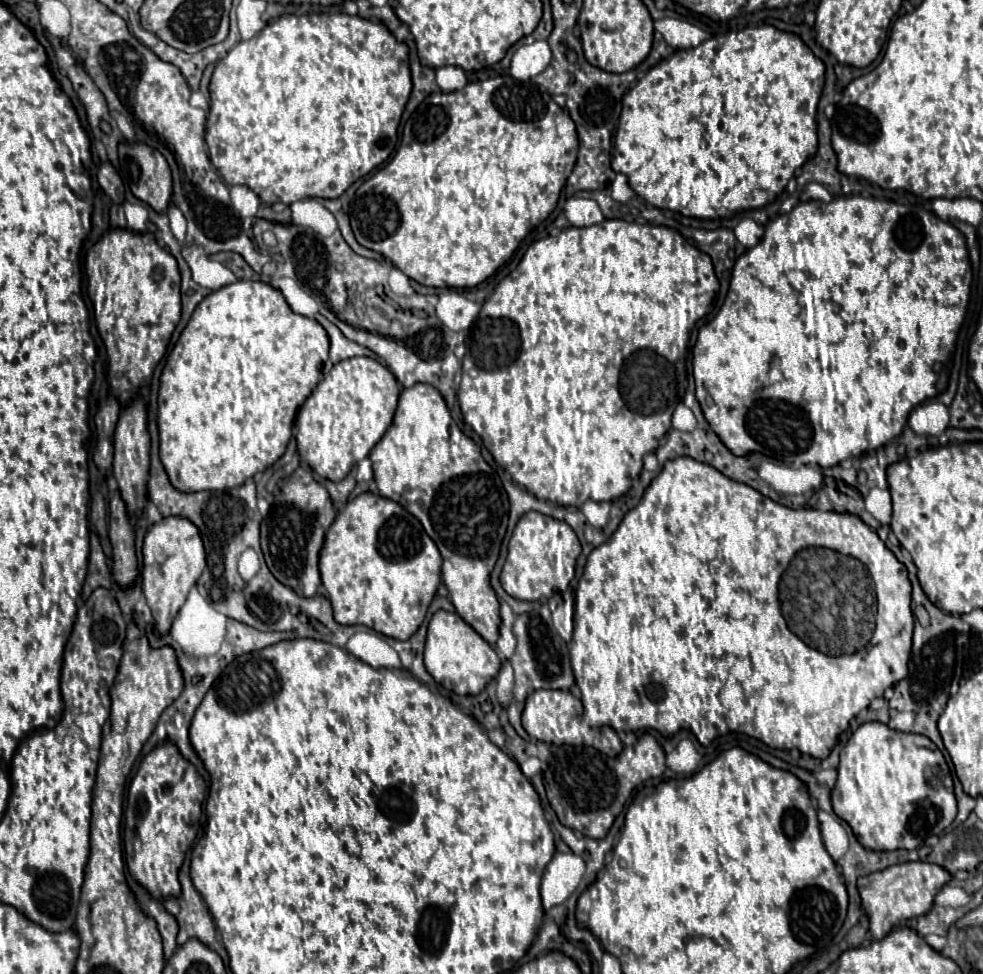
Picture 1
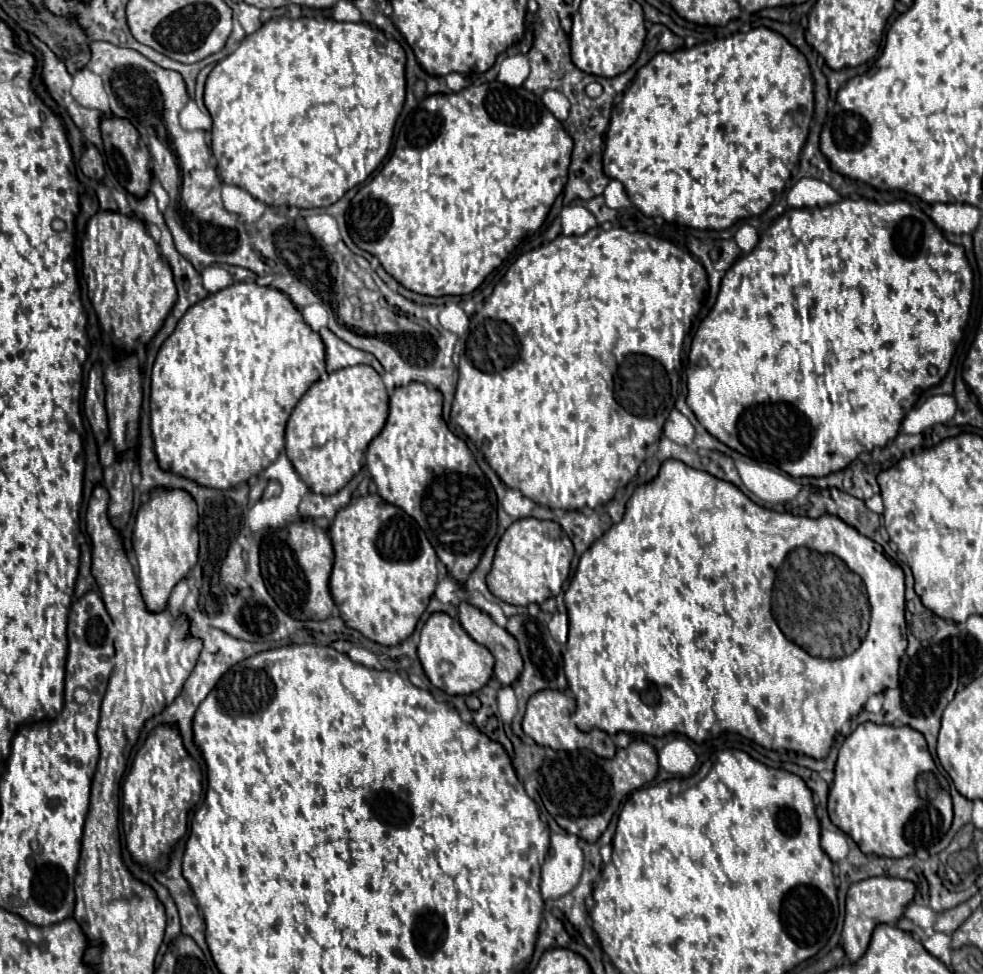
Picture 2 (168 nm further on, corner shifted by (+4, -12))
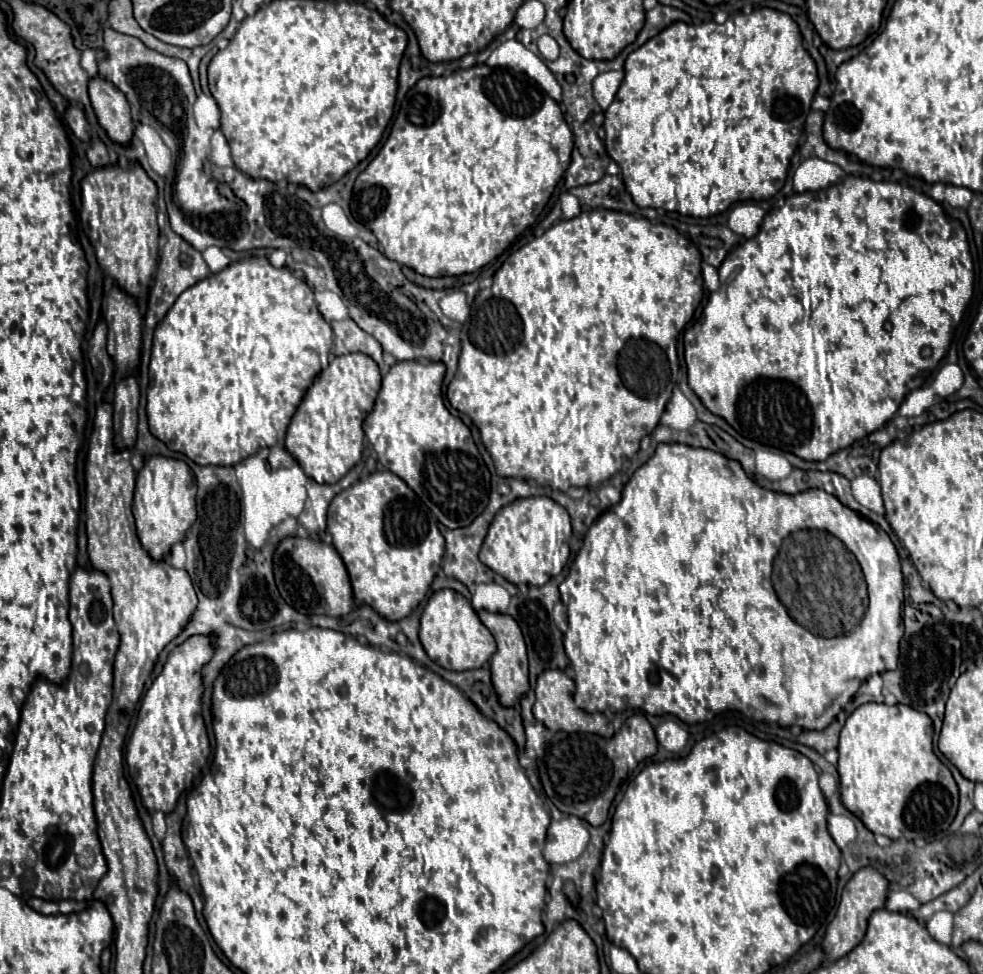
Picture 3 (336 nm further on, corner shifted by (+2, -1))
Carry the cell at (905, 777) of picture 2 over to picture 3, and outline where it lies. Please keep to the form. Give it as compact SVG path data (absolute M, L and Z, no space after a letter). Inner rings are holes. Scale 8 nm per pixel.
M861 704L845 722L839 735L839 793L843 806L859 816L873 834L897 838L923 838L927 842L943 838L957 814L959 792L951 770L933 752L933 722L927 714L905 704Z

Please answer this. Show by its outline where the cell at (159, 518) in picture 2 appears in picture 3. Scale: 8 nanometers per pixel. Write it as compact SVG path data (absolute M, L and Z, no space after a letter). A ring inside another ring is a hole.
M149 456L143 468L137 472L133 516L137 522L137 534L143 548L155 560L163 560L175 542L185 538L185 532L195 522L195 476L183 460L167 456Z

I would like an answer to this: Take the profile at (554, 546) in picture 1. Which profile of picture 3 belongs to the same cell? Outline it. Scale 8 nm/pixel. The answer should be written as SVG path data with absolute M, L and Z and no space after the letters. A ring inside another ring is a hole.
M547 496L517 498L497 512L481 546L481 562L511 584L543 586L569 560L571 522L567 510Z

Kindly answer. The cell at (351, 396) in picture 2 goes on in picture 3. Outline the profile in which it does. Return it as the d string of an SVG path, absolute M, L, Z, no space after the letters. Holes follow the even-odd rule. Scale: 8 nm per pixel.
M361 352L347 354L347 356L335 356L331 358L329 366L321 370L313 386L307 390L303 402L299 404L297 412L293 414L291 424L287 428L287 436L285 436L285 450L299 462L299 466L309 478L313 478L319 484L335 484L361 460L363 440L365 440L363 420L371 412L379 388L381 388L379 368L373 362L373 358Z

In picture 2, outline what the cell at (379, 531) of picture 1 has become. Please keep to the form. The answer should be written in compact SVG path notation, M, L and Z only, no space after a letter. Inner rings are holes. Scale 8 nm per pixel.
M365 495L337 513L329 527L329 537L335 551L329 589L341 619L347 623L347 627L359 631L379 645L393 647L403 643L411 631L415 631L415 625L427 609L437 585L437 555L417 521L411 519L403 509L385 503L379 495Z

